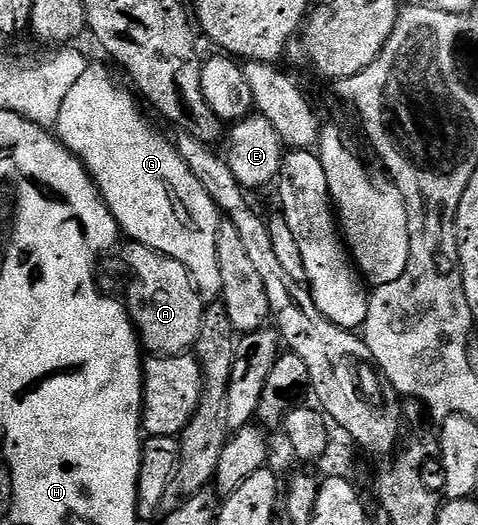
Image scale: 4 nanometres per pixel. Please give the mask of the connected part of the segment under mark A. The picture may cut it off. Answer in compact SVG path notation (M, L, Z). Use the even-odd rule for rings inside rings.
M131 242L126 246L128 248L123 252L123 268L127 271L125 303L139 334L140 345L157 356L177 356L194 349L205 301L185 266L144 244Z

